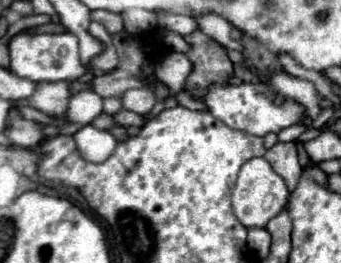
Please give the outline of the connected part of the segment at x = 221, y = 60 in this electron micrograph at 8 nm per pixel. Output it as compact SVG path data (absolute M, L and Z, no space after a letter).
M200 30L184 36L184 40L190 44L186 56L192 62L192 72L186 78L184 90L192 98L204 98L210 84L230 84L228 80L234 76L234 64L224 46Z

